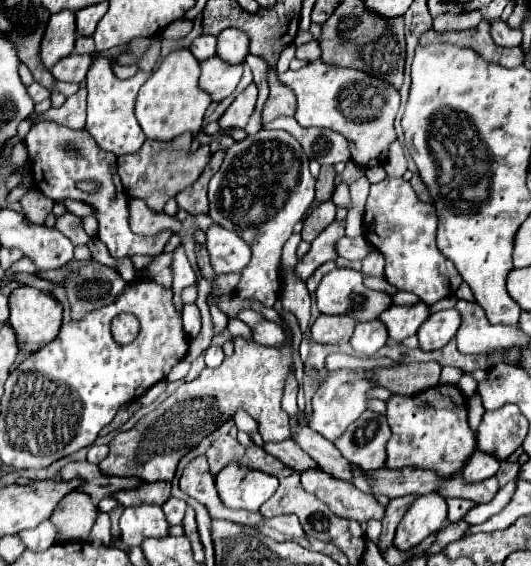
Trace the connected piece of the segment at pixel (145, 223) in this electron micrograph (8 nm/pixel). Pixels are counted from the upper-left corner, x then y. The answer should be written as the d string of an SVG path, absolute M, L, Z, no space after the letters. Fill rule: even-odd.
M129 200L129 224L135 234L143 234L143 236L153 236L163 230L171 230L173 234L179 234L183 228L175 218L167 214L149 214L147 206L143 206L143 202L139 200Z

